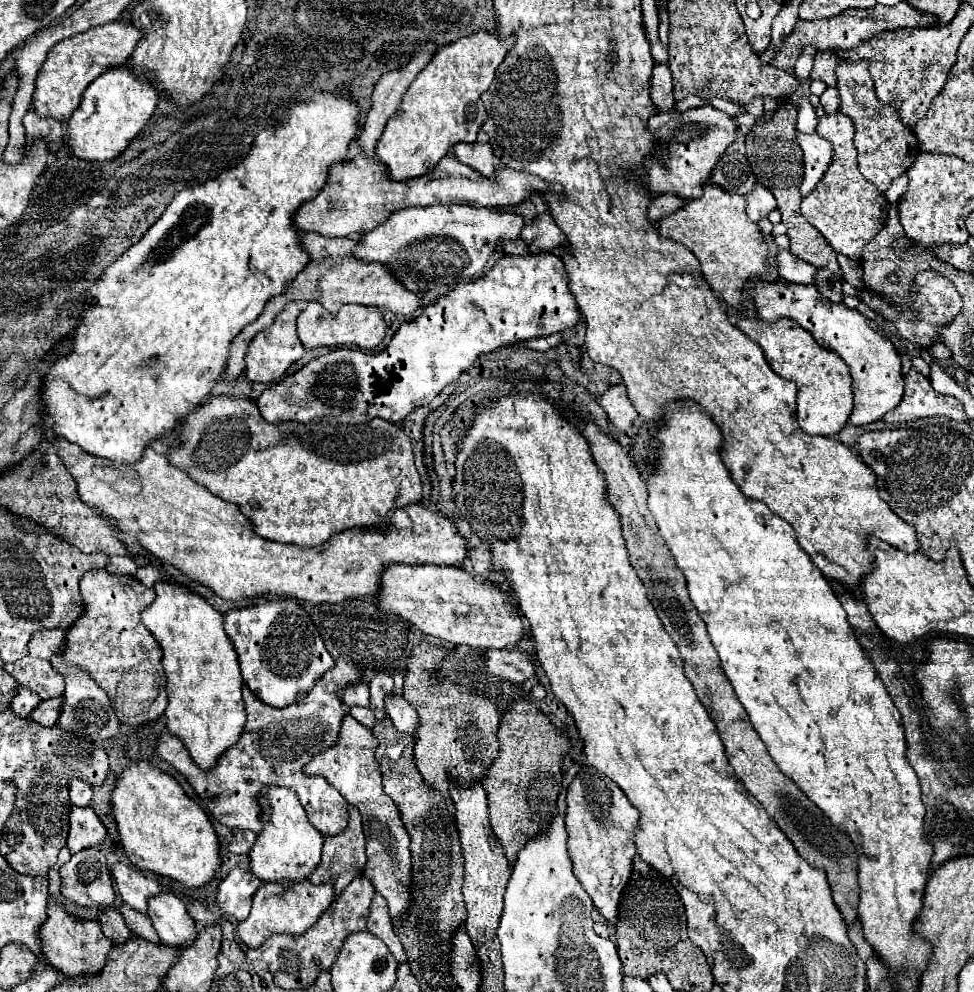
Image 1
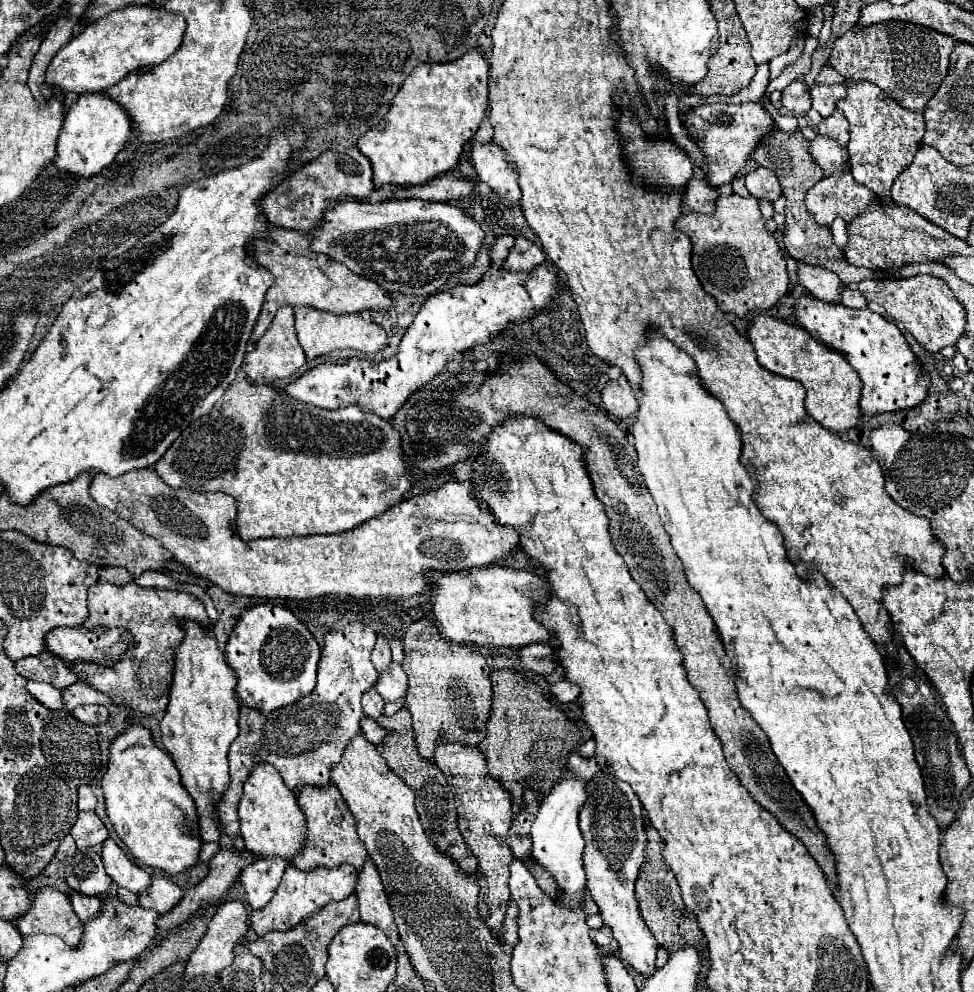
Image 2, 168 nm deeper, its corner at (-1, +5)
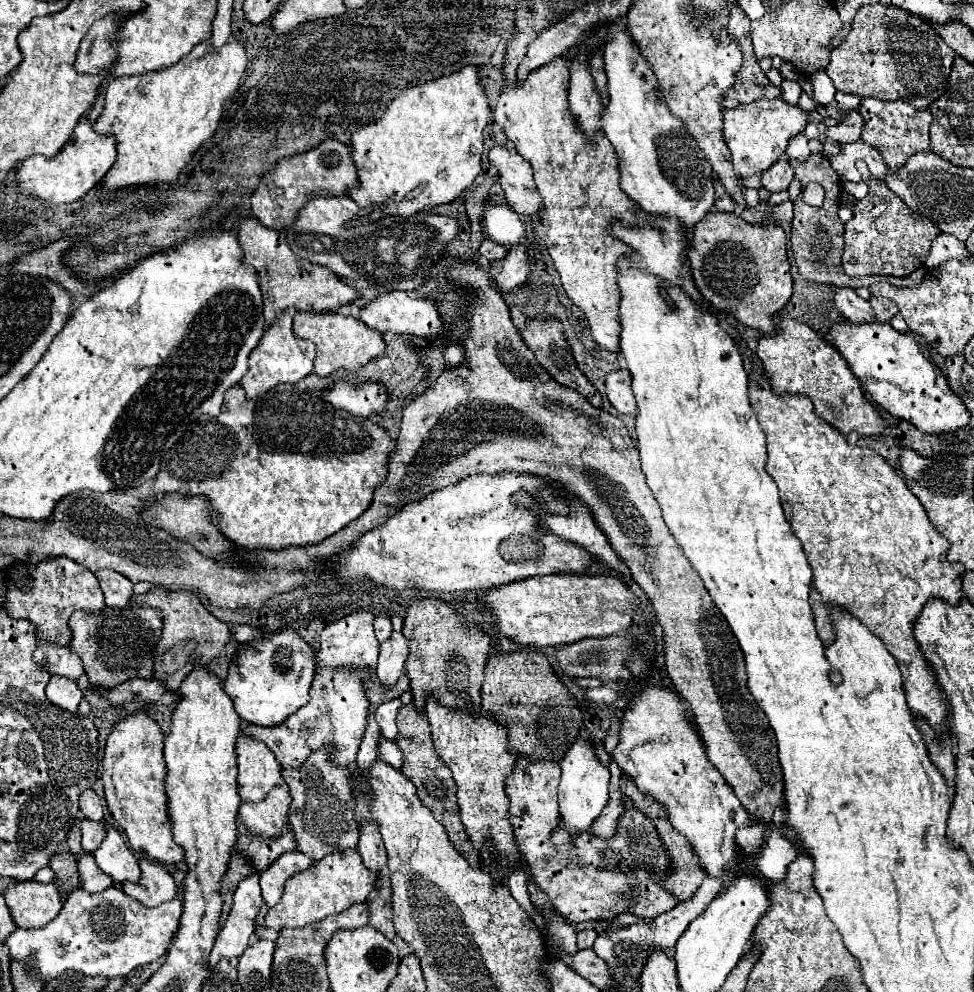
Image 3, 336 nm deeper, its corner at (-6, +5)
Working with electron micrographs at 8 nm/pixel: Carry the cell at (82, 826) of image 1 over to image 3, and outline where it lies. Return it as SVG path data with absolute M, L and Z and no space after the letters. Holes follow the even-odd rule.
M81 820L81 832L83 832L83 850L93 854L103 836L105 836L105 822L91 822L91 820Z

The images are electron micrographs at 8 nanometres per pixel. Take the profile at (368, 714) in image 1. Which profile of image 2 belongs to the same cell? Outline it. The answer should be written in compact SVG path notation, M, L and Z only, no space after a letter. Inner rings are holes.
M364 716L362 722L360 722L360 726L362 726L362 734L368 738L368 742L372 742L372 744L380 744L380 740L384 738L384 730L376 724L376 720Z

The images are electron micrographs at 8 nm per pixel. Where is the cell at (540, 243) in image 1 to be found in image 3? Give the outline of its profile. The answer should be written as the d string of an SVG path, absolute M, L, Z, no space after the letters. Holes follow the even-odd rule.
M513 246L501 262L493 262L489 268L491 280L497 284L497 288L503 294L521 286L527 274L529 274L529 264L527 264L527 252L523 246Z

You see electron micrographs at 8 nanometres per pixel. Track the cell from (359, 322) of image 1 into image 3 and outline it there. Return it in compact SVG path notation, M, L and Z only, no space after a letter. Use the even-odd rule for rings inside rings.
M297 312L297 336L303 340L311 340L317 346L317 358L315 358L315 370L313 370L317 376L329 376L337 370L353 372L385 350L381 332L371 330L359 318L341 316L333 312L329 314Z

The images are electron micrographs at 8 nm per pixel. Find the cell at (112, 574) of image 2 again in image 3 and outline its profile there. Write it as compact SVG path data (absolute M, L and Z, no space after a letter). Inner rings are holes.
M103 569L101 572L97 572L95 576L99 580L99 586L103 590L107 606L123 608L129 602L133 584L125 576L121 576L119 572L113 572L110 569Z

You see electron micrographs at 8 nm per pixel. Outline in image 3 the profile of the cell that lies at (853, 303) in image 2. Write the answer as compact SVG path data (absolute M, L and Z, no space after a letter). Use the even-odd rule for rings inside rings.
M871 298L871 304L873 304L873 308L875 308L875 312L877 312L877 320L879 322L889 322L893 316L897 316L899 314L899 308L893 304L893 302L889 302L887 298Z

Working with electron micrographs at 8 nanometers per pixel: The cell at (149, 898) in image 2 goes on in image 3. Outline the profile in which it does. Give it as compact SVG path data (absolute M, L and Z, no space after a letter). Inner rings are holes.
M147 858L139 860L141 878L139 882L123 882L123 892L139 900L143 906L157 906L161 902L173 900L177 894L171 874Z

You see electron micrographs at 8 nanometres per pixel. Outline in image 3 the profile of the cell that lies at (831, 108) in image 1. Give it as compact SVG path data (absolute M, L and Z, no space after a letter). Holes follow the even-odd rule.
M837 92L833 102L827 106L827 114L835 120L845 120L847 114L851 110L857 110L861 104L861 98L859 96L853 96L853 94L845 94L845 92Z

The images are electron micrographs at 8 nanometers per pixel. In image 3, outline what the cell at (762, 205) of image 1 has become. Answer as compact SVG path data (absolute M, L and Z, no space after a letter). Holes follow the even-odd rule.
M781 158L777 164L773 164L773 168L769 168L763 176L761 176L761 184L763 188L767 188L769 192L781 192L789 188L789 182L793 180L795 172L789 164L787 158Z

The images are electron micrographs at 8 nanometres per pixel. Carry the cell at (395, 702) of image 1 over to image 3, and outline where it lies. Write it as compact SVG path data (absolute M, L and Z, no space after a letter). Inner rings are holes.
M391 632L389 640L385 640L379 646L379 662L377 662L377 676L381 678L383 684L395 684L397 678L405 670L405 660L407 660L409 648L407 648L407 638L403 632Z

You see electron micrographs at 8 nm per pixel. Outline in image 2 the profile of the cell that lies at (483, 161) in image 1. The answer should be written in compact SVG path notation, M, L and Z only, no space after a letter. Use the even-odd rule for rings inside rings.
M470 142L470 162L478 174L478 180L486 182L504 204L518 204L520 186L516 170L504 160L504 152L494 142Z

